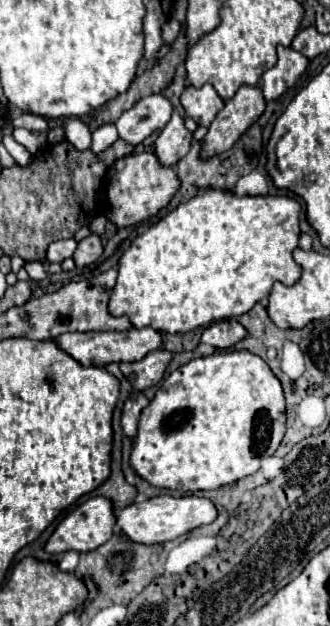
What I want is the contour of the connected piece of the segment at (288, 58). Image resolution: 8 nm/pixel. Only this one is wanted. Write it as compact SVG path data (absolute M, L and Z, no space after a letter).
M277 48L277 64L269 70L263 72L263 78L261 78L261 92L263 92L263 98L265 102L271 102L271 100L277 100L287 88L291 88L299 76L305 72L309 60L293 50L293 48Z

